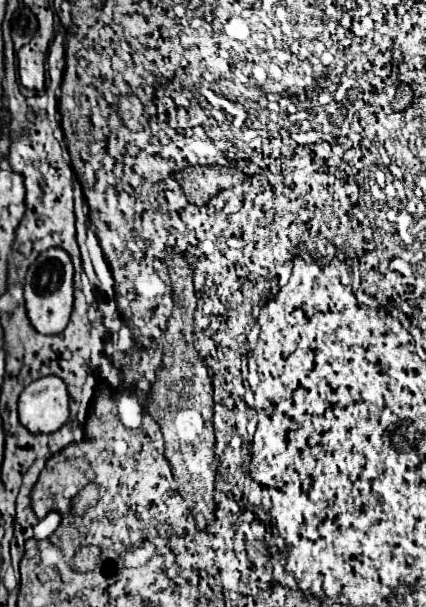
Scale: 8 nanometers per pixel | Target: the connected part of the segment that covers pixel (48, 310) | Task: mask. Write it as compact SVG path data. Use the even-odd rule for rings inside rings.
M61 247L47 249L29 267L25 277L25 305L31 325L41 335L55 335L67 327L73 309L73 263L67 251Z

